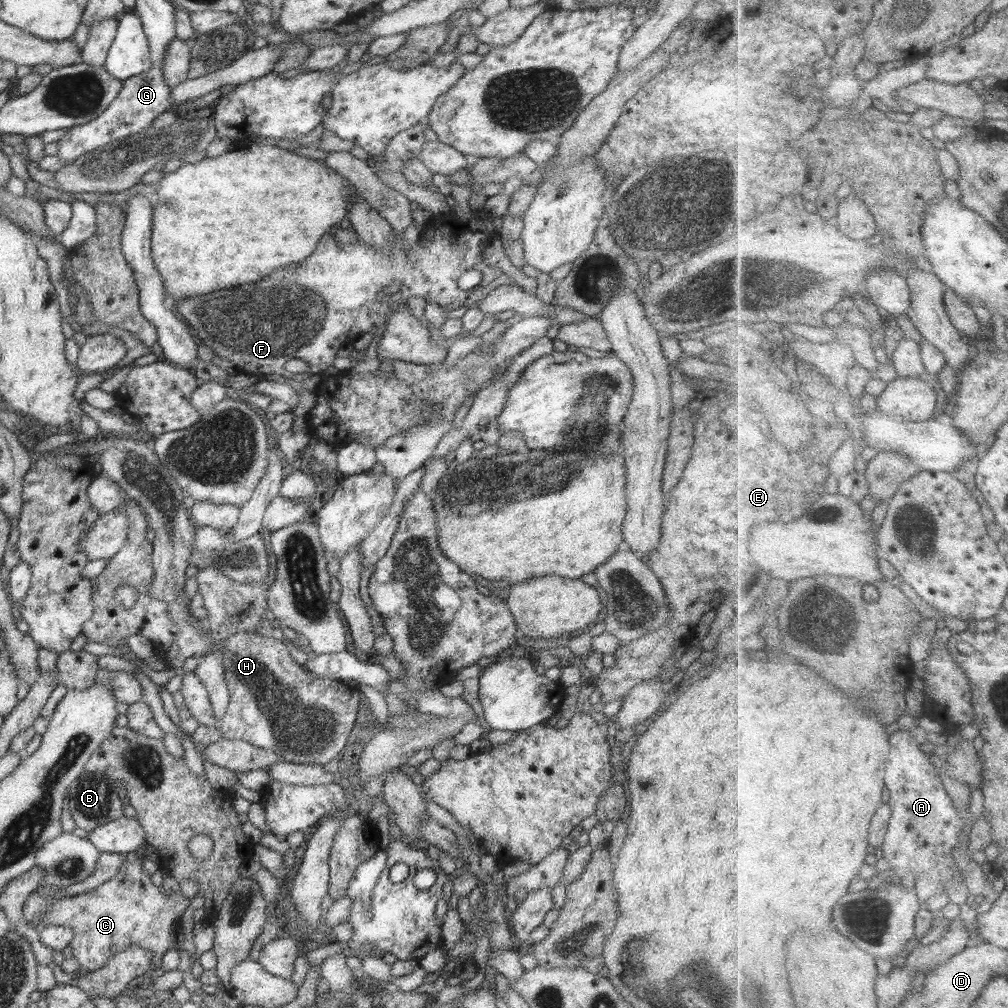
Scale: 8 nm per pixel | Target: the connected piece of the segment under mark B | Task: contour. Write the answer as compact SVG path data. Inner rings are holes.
M86 772L78 776L78 779L68 788L68 810L76 822L76 827L88 833L102 824L123 816L122 798L119 796L121 785L110 779L104 772Z

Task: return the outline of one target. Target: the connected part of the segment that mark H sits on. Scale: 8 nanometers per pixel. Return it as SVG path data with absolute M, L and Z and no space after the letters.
M250 631L237 632L233 635L226 643L224 641L219 642L219 647L222 653L222 664L225 668L225 681L227 682L227 687L231 692L231 700L227 711L224 716L220 719L218 724L221 736L224 739L244 741L252 746L262 748L264 750L270 750L280 755L281 760L286 762L292 762L294 764L303 765L316 765L316 764L326 764L336 758L342 752L350 732L352 732L353 724L356 722L356 716L358 716L358 708L360 708L360 690L351 687L347 682L337 681L331 678L320 678L319 676L313 675L306 667L301 664L296 663L288 651L288 646L286 646L284 641L274 639L274 637L266 637L261 635L260 632L251 633Z

